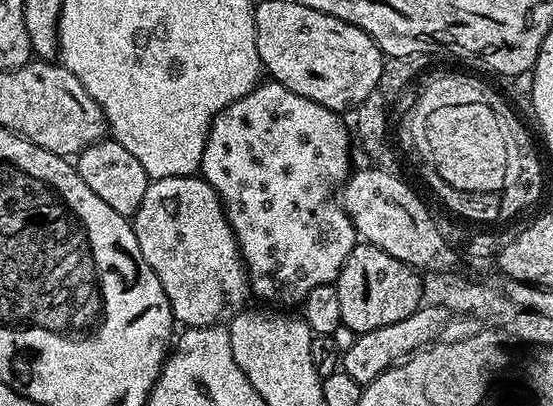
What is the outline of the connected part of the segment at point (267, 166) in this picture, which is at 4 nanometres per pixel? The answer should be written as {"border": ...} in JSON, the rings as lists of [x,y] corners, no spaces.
{"border":[[[266,79],[248,91],[248,95],[224,107],[210,125],[200,176],[222,200],[242,253],[249,292],[263,297],[266,300],[263,302],[278,307],[301,306],[312,287],[337,282],[348,255],[354,250],[354,225],[336,192],[352,172],[352,133],[338,117],[341,116],[335,110],[312,103],[312,99],[296,95],[296,91],[288,91],[288,87],[276,80]]]}

